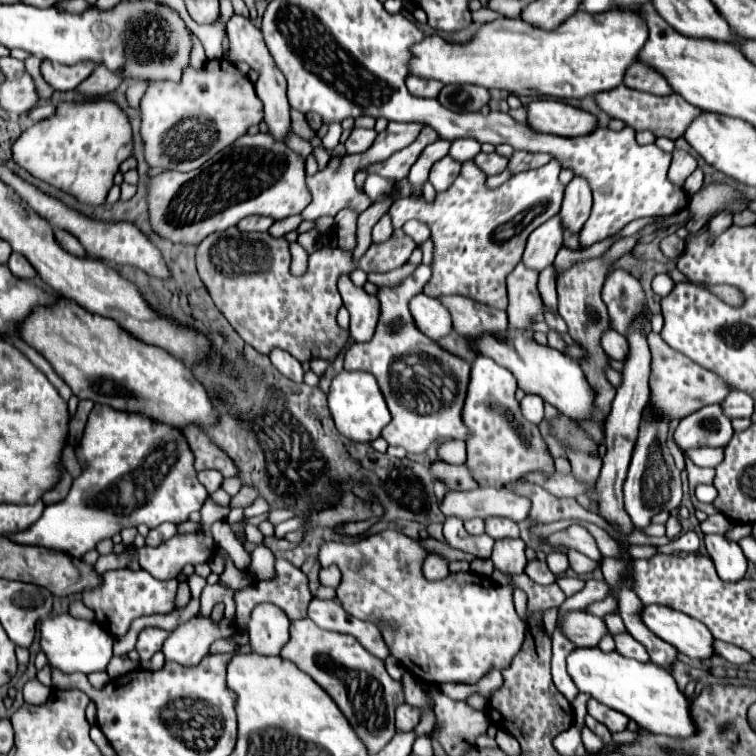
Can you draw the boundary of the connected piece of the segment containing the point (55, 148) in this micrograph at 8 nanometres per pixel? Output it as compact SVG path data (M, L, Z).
M98 99L90 103L60 103L54 117L34 123L18 137L18 141L12 147L12 155L14 161L26 171L30 171L34 177L74 195L82 203L100 205L106 201L108 189L114 183L114 175L120 163L132 155L132 129L124 111L112 101Z

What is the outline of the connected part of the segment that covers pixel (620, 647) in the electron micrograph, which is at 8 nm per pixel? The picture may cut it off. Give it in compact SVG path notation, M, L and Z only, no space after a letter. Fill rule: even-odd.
M620 633L620 635L614 635L614 641L616 641L616 651L624 657L632 657L640 663L648 663L648 651L642 643L638 643L630 633Z

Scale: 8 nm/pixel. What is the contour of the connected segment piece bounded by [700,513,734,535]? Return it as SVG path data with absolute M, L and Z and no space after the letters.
M716 513L716 515L710 515L704 523L700 523L700 529L702 529L702 533L706 535L706 533L724 533L728 527L732 527L734 523L730 523L726 517L722 517L720 513Z

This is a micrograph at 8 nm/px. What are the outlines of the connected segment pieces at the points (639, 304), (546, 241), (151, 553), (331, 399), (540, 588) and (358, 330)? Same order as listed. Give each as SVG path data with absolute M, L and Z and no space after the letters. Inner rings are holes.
M610 267L604 287L602 287L602 301L608 307L610 325L614 331L626 335L626 327L630 325L630 319L646 307L646 297L642 293L642 287L636 277L632 277L624 269Z
M554 215L552 219L542 223L536 231L532 231L522 257L526 267L542 271L548 265L552 265L556 259L556 253L562 247L562 231L564 227L562 227L560 215Z
M210 499L204 503L204 507L202 507L202 521L200 521L200 531L198 533L190 533L190 535L174 535L172 539L168 539L166 543L162 543L162 545L158 545L158 547L140 547L138 551L136 551L136 559L138 559L138 565L142 567L142 569L146 569L146 571L150 571L150 575L152 577L156 577L156 579L174 579L174 577L178 577L178 573L182 571L182 567L184 565L198 565L198 563L206 563L206 561L210 561L212 559L212 555L214 555L214 549L216 549L216 545L214 545L214 541L212 541L212 537L210 537L210 533L208 533L208 527L210 527L210 523L214 523L214 521L218 521L218 519L226 519L226 515L228 515L228 507L220 507L220 505L216 505L216 503L212 503Z
M342 371L332 379L328 391L328 409L334 417L338 431L352 441L374 441L380 437L380 431L390 423L390 411L386 407L380 385L372 373L362 371Z
M494 569L492 579L498 581L500 585L514 585L518 589L522 589L528 595L528 609L536 609L536 613L540 613L544 617L544 611L548 611L550 607L560 607L566 599L566 595L560 591L560 587L556 583L552 585L538 585L534 583L528 575L508 575L502 573L498 569Z
M342 275L338 281L338 291L342 295L344 307L350 311L350 337L358 343L370 341L378 323L376 295L368 295L364 289L356 287L348 275Z

